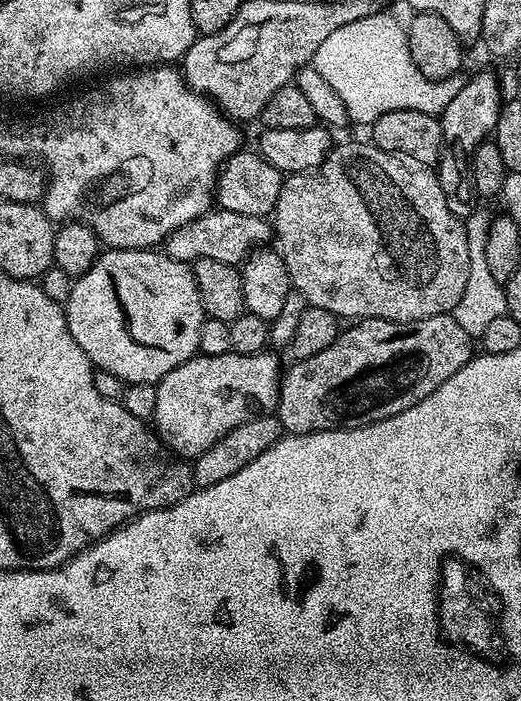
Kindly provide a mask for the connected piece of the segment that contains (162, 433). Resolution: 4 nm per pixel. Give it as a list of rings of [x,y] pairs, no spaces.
[[[265,350],[258,354],[197,354],[163,376],[156,385],[158,402],[154,402],[152,420],[164,447],[172,455],[192,462],[234,426],[242,426],[242,422],[255,416],[269,415],[280,400],[282,379],[280,360],[270,353]]]

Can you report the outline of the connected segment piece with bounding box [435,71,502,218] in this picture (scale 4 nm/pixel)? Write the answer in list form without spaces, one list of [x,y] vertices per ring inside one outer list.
[[[494,71],[480,72],[465,81],[462,90],[450,101],[450,106],[441,112],[438,119],[442,126],[444,147],[440,150],[436,177],[440,179],[442,194],[446,198],[446,206],[450,206],[450,214],[467,218],[474,211],[474,189],[472,186],[472,165],[470,163],[474,150],[495,133],[498,114],[502,107],[500,77]]]

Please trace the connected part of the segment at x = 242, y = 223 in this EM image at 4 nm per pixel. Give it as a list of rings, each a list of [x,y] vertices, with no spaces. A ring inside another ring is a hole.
[[[217,207],[215,210],[203,212],[198,218],[186,222],[178,230],[174,230],[164,241],[162,248],[167,256],[175,260],[195,262],[202,258],[214,258],[214,262],[243,265],[253,250],[273,239],[274,228],[263,216],[247,216],[234,214],[230,210]]]

